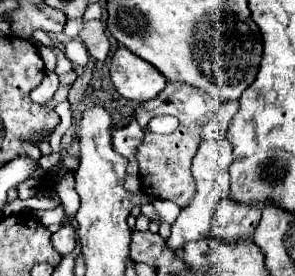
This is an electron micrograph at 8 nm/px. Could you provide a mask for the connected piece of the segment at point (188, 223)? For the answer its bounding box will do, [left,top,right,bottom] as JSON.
[167,138,233,250]

